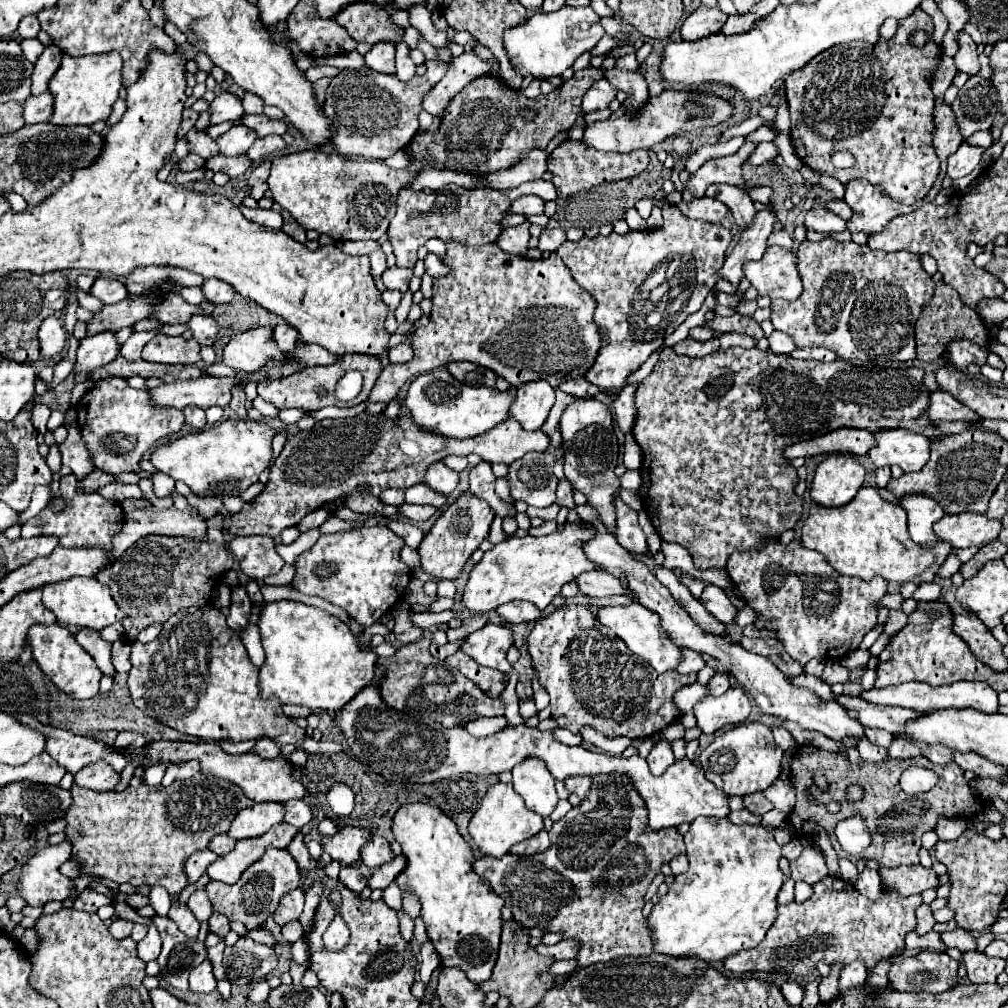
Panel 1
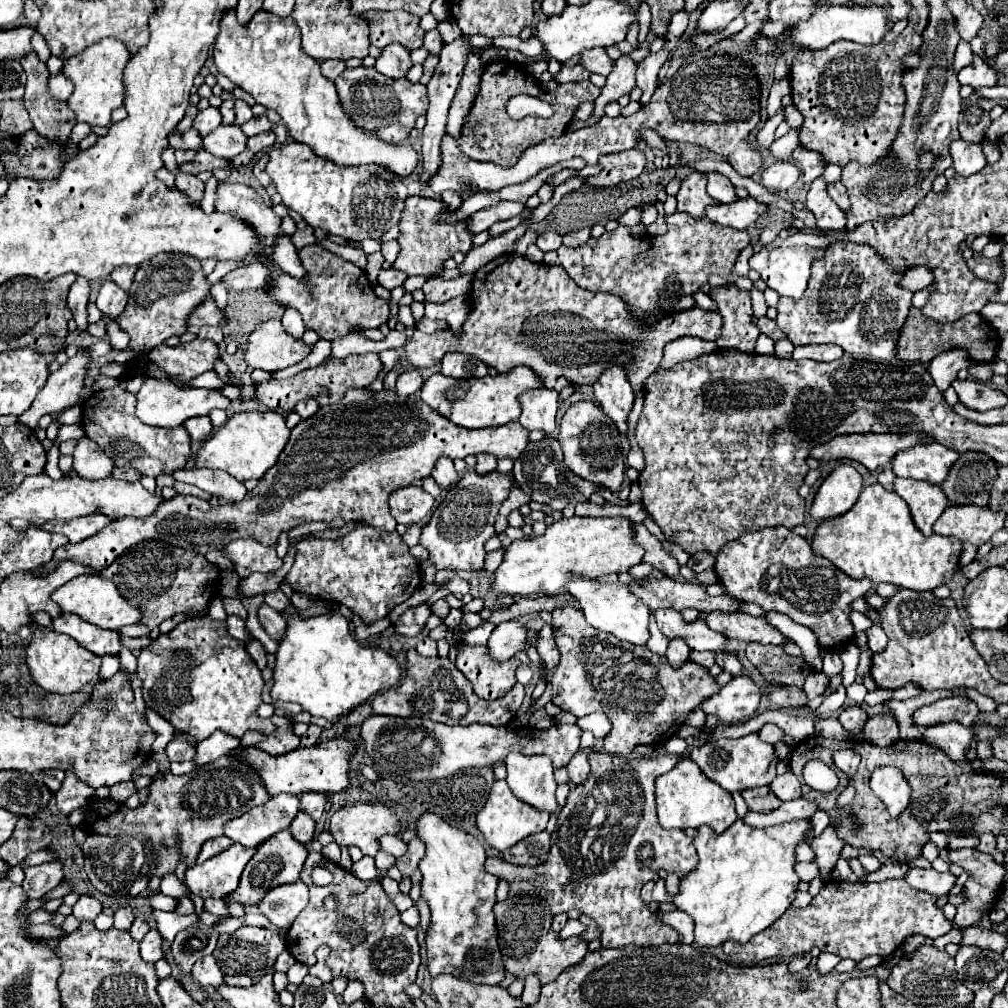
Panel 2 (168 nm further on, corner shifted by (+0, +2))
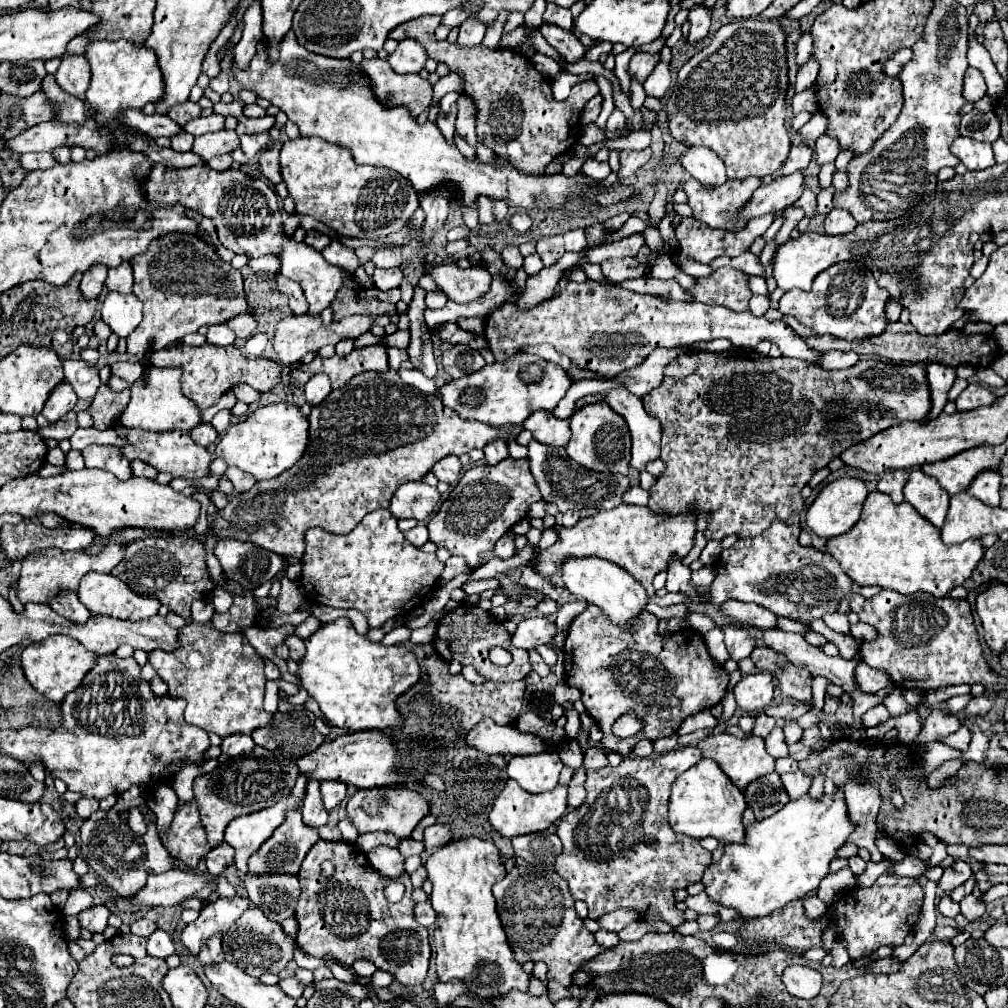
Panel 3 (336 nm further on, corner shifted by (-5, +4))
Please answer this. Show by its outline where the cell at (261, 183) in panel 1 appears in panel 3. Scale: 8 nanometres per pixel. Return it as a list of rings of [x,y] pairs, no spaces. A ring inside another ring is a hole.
[[[275,141],[271,143],[267,149],[263,149],[261,157],[259,157],[259,165],[261,165],[261,173],[271,181],[271,183],[281,183],[281,171],[279,171],[279,149],[281,143]]]

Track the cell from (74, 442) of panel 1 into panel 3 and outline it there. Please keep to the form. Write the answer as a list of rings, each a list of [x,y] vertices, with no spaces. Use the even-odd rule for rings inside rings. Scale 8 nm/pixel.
[[[89,445],[83,451],[85,467],[89,469],[105,469],[111,471],[115,477],[127,481],[133,473],[129,467],[129,459],[117,449],[117,447],[107,447],[107,445]]]

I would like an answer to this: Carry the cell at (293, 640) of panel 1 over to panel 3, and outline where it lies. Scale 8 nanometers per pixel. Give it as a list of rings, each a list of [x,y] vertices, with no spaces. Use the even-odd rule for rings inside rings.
[[[345,617],[325,623],[305,645],[305,659],[299,661],[301,683],[319,703],[331,727],[355,733],[403,725],[397,697],[421,679],[421,667],[413,651],[403,645],[385,647],[383,643],[369,641],[367,635],[359,635]]]

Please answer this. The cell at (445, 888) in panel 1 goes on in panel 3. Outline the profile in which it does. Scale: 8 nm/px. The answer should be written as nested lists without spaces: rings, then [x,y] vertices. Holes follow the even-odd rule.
[[[477,837],[453,841],[433,853],[427,859],[425,869],[429,873],[429,881],[433,883],[431,905],[437,911],[439,925],[435,929],[435,961],[439,981],[459,979],[481,999],[495,999],[511,989],[525,993],[529,989],[531,973],[525,973],[515,961],[491,893],[493,883],[507,875],[495,843]]]

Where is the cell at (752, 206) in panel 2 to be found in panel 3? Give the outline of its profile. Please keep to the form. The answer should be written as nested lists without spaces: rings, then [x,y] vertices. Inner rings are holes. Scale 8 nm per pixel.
[[[799,171],[791,175],[781,175],[773,179],[769,185],[761,185],[753,193],[751,201],[741,209],[739,217],[755,219],[767,213],[781,213],[801,197],[803,177],[805,177],[803,171]]]

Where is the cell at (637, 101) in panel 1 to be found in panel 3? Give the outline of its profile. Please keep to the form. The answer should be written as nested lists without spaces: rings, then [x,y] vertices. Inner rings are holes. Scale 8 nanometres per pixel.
[[[541,23],[539,31],[547,39],[547,43],[553,49],[557,49],[561,53],[561,57],[567,59],[569,63],[575,63],[575,61],[579,61],[585,55],[585,47],[581,45],[581,41],[571,31],[559,29],[559,27],[549,25],[549,23]]]

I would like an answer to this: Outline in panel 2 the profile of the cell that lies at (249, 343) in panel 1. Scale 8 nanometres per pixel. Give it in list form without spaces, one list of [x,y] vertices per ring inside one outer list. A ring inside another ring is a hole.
[[[270,319],[248,335],[244,361],[250,367],[278,371],[302,361],[308,353],[310,347],[306,347],[300,339],[290,337],[278,319]]]

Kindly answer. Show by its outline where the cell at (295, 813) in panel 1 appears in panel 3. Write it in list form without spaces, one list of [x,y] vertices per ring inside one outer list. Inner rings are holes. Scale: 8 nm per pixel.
[[[325,781],[325,783],[321,783],[321,795],[323,795],[325,809],[331,811],[333,807],[337,807],[345,799],[347,785],[341,781]]]

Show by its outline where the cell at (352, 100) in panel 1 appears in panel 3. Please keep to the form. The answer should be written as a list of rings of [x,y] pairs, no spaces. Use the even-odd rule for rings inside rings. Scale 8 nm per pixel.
[[[371,59],[361,61],[363,71],[367,71],[373,91],[383,105],[403,105],[411,111],[411,115],[419,115],[431,107],[433,87],[429,81],[419,75],[399,75],[391,69],[387,59]]]

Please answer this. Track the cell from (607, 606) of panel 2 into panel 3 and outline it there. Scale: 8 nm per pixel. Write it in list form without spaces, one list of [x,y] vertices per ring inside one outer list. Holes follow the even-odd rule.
[[[567,557],[561,565],[561,579],[577,599],[585,599],[587,603],[601,607],[603,615],[619,627],[629,627],[647,605],[645,589],[619,565],[601,557]]]

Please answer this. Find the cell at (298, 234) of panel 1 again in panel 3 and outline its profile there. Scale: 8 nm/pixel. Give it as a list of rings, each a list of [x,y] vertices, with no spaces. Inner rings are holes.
[[[307,231],[307,235],[305,235],[305,243],[307,243],[309,247],[313,247],[315,251],[323,251],[323,249],[331,243],[331,239],[329,239],[327,235],[319,233],[319,231]]]

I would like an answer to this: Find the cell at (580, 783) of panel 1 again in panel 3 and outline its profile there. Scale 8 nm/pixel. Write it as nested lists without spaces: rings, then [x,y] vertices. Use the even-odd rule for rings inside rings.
[[[591,747],[587,753],[585,753],[585,759],[583,759],[583,765],[585,769],[601,769],[605,767],[609,761],[607,761],[607,753],[605,749],[601,747]]]

